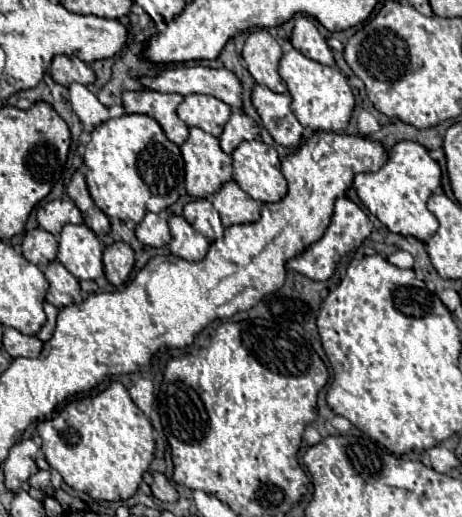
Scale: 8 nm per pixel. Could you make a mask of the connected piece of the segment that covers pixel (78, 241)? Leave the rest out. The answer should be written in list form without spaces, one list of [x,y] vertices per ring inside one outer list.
[[[68,223],[62,229],[62,257],[58,245],[58,261],[62,261],[62,265],[74,277],[98,281],[100,277],[104,277],[102,249],[104,247],[100,239],[88,225]]]

